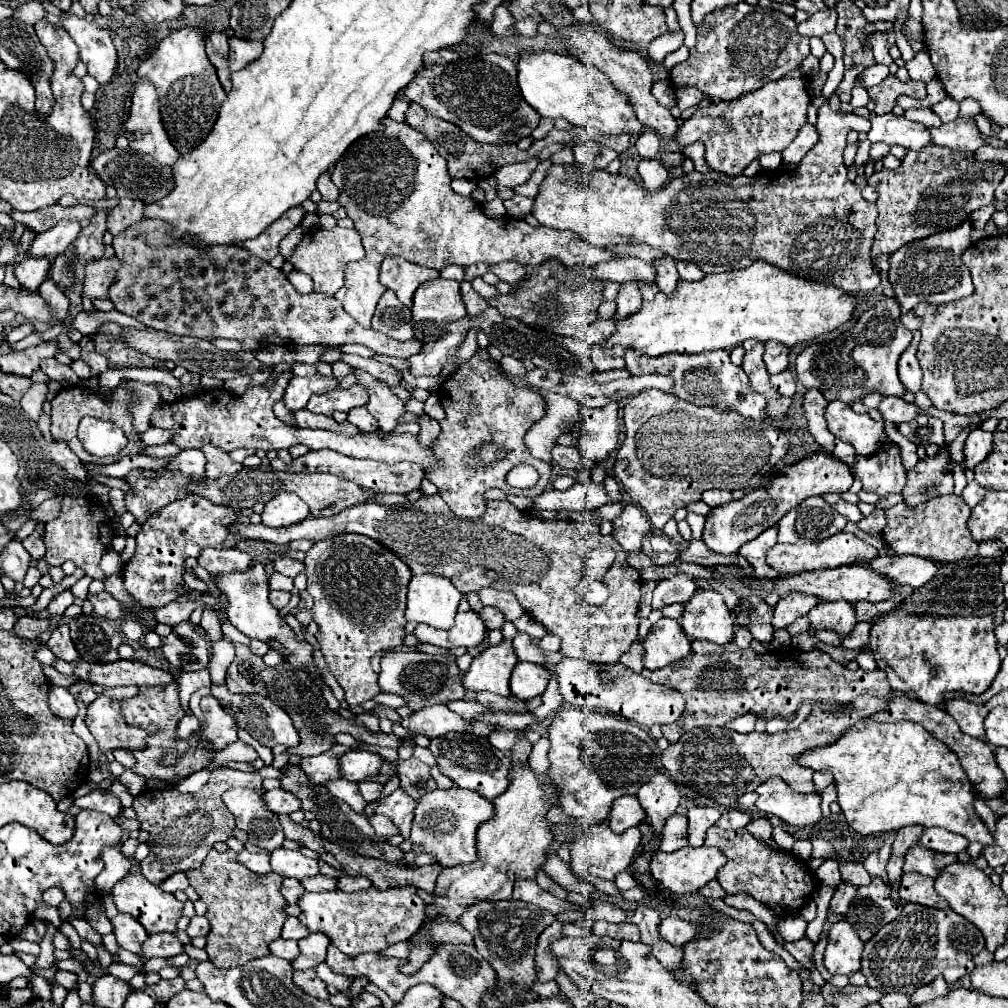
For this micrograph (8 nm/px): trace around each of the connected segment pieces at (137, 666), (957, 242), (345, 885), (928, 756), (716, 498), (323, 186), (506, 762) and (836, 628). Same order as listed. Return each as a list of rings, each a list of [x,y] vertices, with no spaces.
[[[82,660],[74,668],[74,676],[102,686],[164,686],[172,682],[168,672],[134,660],[116,660],[108,664],[90,664]]]
[[[966,220],[964,226],[958,226],[956,230],[944,230],[944,234],[934,234],[932,238],[910,242],[908,246],[896,250],[896,254],[890,254],[888,276],[896,292],[896,300],[902,308],[902,314],[910,312],[920,302],[948,304],[966,298],[974,292],[974,284],[970,280],[968,268],[960,260],[960,252],[964,252],[966,246],[972,244],[970,232],[972,232],[972,224],[970,220]]]
[[[343,875],[338,880],[338,889],[348,893],[366,890],[370,887],[372,887],[372,883],[364,877]]]
[[[896,722],[896,724],[878,724],[876,726],[868,726],[868,730],[864,730],[864,726],[858,726],[844,732],[840,736],[840,740],[832,746],[824,746],[824,748],[816,748],[816,750],[810,750],[808,754],[802,754],[800,756],[800,764],[802,766],[808,766],[812,770],[820,770],[820,772],[832,772],[834,774],[834,782],[836,782],[836,790],[838,790],[838,804],[848,820],[848,824],[862,836],[872,836],[872,834],[884,834],[884,832],[896,832],[904,826],[922,826],[922,828],[930,828],[930,826],[940,826],[940,828],[946,828],[950,832],[956,832],[960,836],[964,836],[968,842],[980,842],[982,846],[990,846],[994,842],[990,830],[986,828],[986,824],[980,820],[980,816],[976,814],[974,810],[974,790],[972,790],[972,784],[968,782],[968,776],[960,764],[960,760],[942,744],[942,742],[936,742],[934,738],[928,738],[928,734],[924,734],[924,730],[920,730],[920,726],[912,726],[912,722]]]
[[[708,490],[708,492],[702,494],[702,500],[704,500],[710,508],[716,508],[716,506],[720,506],[720,504],[732,502],[734,498],[732,498],[732,494],[730,494],[728,490]]]
[[[324,172],[318,178],[318,192],[322,194],[322,200],[328,200],[328,202],[334,202],[338,198],[338,188],[332,184],[328,172]]]
[[[444,734],[440,738],[430,740],[428,750],[434,754],[438,768],[442,774],[446,774],[450,780],[456,782],[456,786],[460,788],[468,788],[478,792],[480,796],[494,800],[496,796],[504,794],[506,788],[510,786],[510,768],[512,768],[512,760],[506,752],[496,750],[488,738],[476,738],[472,734]]]
[[[822,602],[822,606],[816,606],[812,614],[808,614],[808,624],[812,630],[832,630],[838,636],[846,638],[850,636],[852,628],[856,626],[856,612],[850,602]]]

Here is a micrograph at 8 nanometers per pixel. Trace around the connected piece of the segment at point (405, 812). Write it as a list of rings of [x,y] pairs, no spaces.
[[[396,790],[378,802],[374,812],[388,816],[398,826],[402,836],[408,838],[412,818],[414,818],[414,808],[416,808],[416,802],[412,798],[408,798],[408,794],[404,794],[404,790]]]

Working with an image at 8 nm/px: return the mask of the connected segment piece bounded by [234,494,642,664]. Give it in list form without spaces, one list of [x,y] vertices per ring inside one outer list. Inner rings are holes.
[[[432,494],[422,496],[418,502],[394,506],[356,504],[336,516],[310,516],[288,528],[236,522],[234,532],[240,538],[274,544],[288,544],[298,538],[322,540],[344,532],[370,536],[402,558],[414,574],[432,572],[446,576],[462,594],[480,588],[512,592],[528,614],[532,614],[548,632],[562,638],[560,652],[570,658],[616,664],[638,636],[636,610],[640,604],[640,572],[626,564],[626,552],[620,548],[616,538],[602,536],[594,522],[540,520],[514,508],[508,500],[488,500],[486,512],[480,518],[466,520],[456,518],[444,500],[438,494]],[[596,546],[610,546],[616,552],[616,560],[604,576],[610,598],[604,606],[584,606],[584,602],[576,598],[574,588],[584,572],[584,554]]]

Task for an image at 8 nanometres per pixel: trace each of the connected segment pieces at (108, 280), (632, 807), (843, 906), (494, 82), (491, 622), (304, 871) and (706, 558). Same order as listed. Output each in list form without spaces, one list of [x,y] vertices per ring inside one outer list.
[[[100,258],[100,262],[92,262],[92,266],[88,266],[88,270],[86,270],[86,280],[84,280],[82,294],[90,300],[108,298],[108,288],[116,280],[118,268],[120,268],[118,258],[112,258],[112,260]]]
[[[620,796],[612,804],[608,822],[614,832],[620,833],[628,828],[638,826],[640,822],[644,822],[644,818],[646,818],[646,814],[636,796]]]
[[[842,882],[838,888],[836,888],[836,894],[834,894],[834,898],[832,898],[832,902],[830,902],[830,914],[832,916],[844,916],[846,914],[846,910],[848,910],[848,906],[850,906],[850,902],[852,902],[852,898],[854,898],[854,894],[856,894],[856,886],[852,886],[852,884],[846,884],[846,882]]]
[[[500,54],[460,58],[450,64],[422,66],[412,84],[404,88],[404,94],[410,102],[420,104],[428,114],[460,126],[474,140],[488,144],[518,142],[532,134],[540,122],[540,114],[524,102],[516,74],[516,64]]]
[[[484,606],[478,612],[478,616],[484,620],[486,628],[502,628],[502,624],[504,624],[504,616],[500,614],[500,610],[496,610],[492,606]]]
[[[276,848],[270,852],[270,862],[272,862],[272,872],[286,878],[302,880],[318,874],[318,862],[312,858],[306,858],[296,850]]]
[[[692,540],[680,554],[678,554],[678,562],[696,562],[700,566],[718,566],[718,564],[740,564],[744,574],[752,574],[752,566],[742,558],[742,556],[722,556],[722,554],[714,554],[712,550],[708,550],[704,546],[702,540]]]

